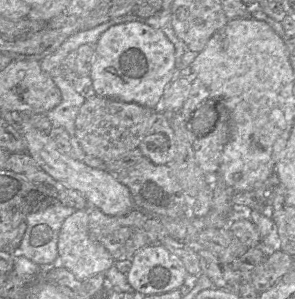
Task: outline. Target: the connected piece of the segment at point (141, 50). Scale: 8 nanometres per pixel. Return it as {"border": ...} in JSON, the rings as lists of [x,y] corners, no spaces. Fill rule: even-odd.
{"border":[[[131,21],[115,24],[102,33],[98,42],[95,44],[95,55],[90,77],[97,96],[116,99],[122,102],[137,103],[155,109],[161,105],[161,98],[165,88],[173,78],[183,76],[180,76],[180,71],[176,68],[175,46],[165,33],[161,29],[144,22]],[[108,67],[113,67],[116,73],[109,73],[107,71]]]}

